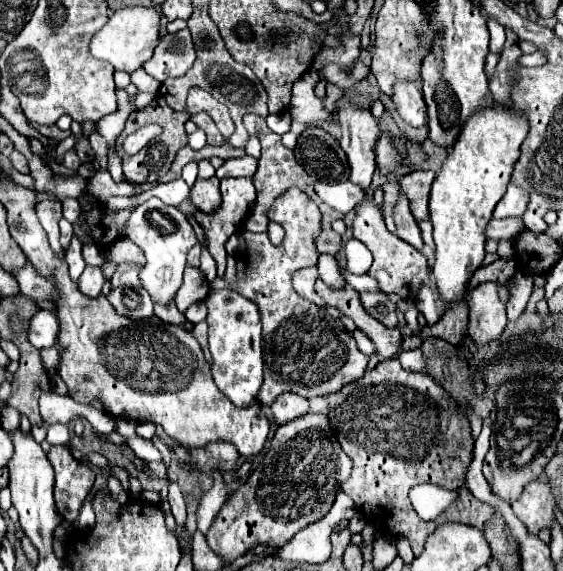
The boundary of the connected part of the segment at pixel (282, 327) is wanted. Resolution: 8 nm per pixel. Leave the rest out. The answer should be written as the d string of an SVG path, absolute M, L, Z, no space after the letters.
M299 188L287 190L279 196L271 210L269 220L285 228L285 240L281 246L273 246L267 234L241 232L237 250L237 292L253 300L261 310L263 324L263 362L265 382L259 392L261 404L273 404L275 398L287 390L305 396L327 396L341 390L347 382L361 378L369 364L369 354L357 348L353 334L349 334L341 320L331 318L327 310L295 294L291 278L295 270L311 266L319 260L315 250L315 234L319 234L321 214L317 204Z

